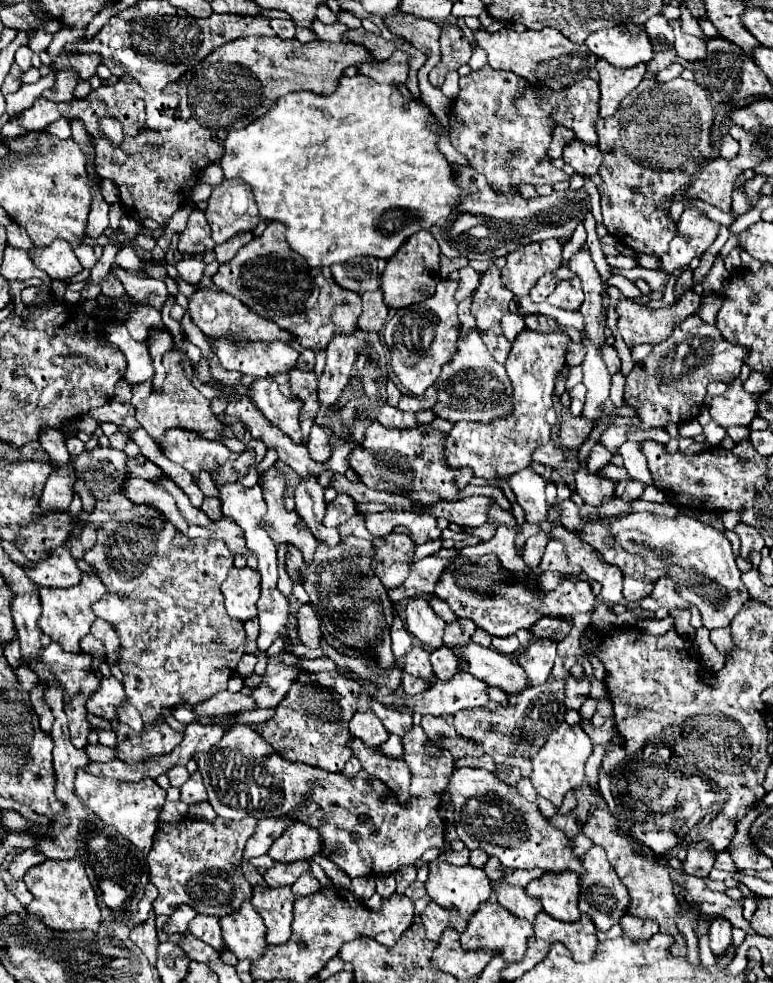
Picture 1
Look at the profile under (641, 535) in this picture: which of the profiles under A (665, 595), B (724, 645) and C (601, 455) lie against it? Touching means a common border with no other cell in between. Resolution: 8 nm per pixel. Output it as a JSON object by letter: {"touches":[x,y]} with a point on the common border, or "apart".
{"A":{"touches":[677,590]},"B":{"touches":[719,627]},"C":"apart"}

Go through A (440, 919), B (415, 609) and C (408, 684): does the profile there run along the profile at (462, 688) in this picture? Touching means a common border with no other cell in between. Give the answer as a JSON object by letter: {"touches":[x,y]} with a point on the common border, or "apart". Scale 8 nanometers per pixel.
{"A":"apart","B":"apart","C":{"touches":[418,693]}}

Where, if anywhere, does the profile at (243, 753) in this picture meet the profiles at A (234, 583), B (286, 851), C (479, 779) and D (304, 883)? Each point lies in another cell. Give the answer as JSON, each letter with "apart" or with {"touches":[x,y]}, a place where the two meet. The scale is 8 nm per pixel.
{"A":"apart","B":{"touches":[314,828]},"C":{"touches":[449,778]},"D":"apart"}

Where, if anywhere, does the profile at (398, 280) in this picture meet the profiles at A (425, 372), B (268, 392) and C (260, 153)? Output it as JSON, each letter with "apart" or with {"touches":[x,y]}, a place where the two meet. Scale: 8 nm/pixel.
{"A":{"touches":[423,300]},"B":"apart","C":{"touches":[405,240]}}

